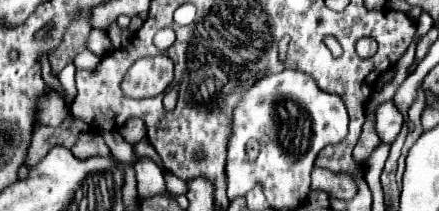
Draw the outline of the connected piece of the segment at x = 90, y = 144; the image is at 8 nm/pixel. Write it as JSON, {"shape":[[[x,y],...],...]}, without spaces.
{"shape":[[[90,133],[90,135],[80,137],[78,143],[74,143],[72,153],[78,159],[86,159],[86,157],[94,157],[94,155],[110,155],[110,149],[98,133]]]}

